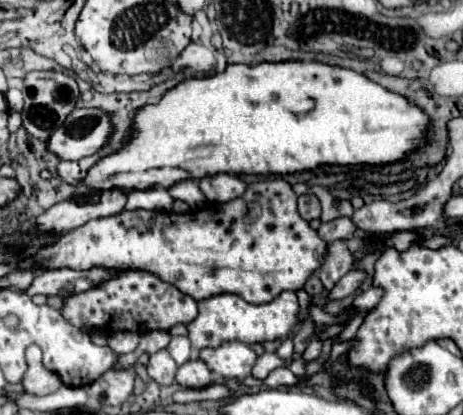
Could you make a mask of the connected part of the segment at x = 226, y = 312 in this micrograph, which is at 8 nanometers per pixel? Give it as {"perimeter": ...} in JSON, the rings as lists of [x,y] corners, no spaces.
{"perimeter":[[[291,290],[281,292],[275,300],[267,304],[249,304],[237,294],[217,294],[199,302],[199,316],[189,322],[189,340],[193,344],[193,354],[197,356],[203,348],[217,348],[223,342],[239,340],[245,344],[267,342],[285,338],[297,324],[299,302],[297,294]]]}

